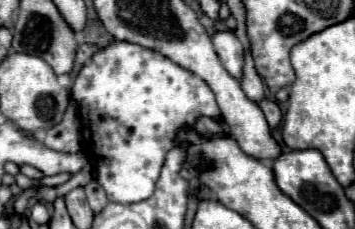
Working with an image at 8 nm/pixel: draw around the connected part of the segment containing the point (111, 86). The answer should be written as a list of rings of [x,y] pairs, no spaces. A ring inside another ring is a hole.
[[[113,41],[97,51],[79,71],[71,93],[79,105],[83,125],[81,149],[97,173],[97,183],[105,189],[109,201],[115,203],[137,203],[153,195],[165,155],[175,145],[175,139],[183,127],[193,129],[199,117],[211,117],[221,123],[221,111],[215,95],[203,79],[179,67],[161,53],[129,41]]]

